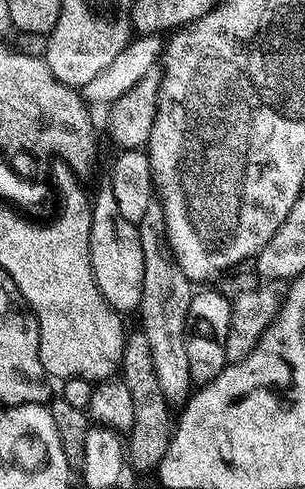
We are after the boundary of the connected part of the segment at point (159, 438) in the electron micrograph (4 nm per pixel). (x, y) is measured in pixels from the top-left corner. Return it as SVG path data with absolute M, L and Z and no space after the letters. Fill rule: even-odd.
M144 332L137 334L130 333L125 340L125 351L121 361L120 377L124 378L127 389L131 392L131 397L135 404L135 424L127 431L127 462L130 467L137 470L152 471L163 460L167 452L169 442L173 439L173 427L175 425L175 414L171 409L169 397L163 392L159 384L159 376L155 372L155 364L151 362L151 348L149 347L147 336Z

